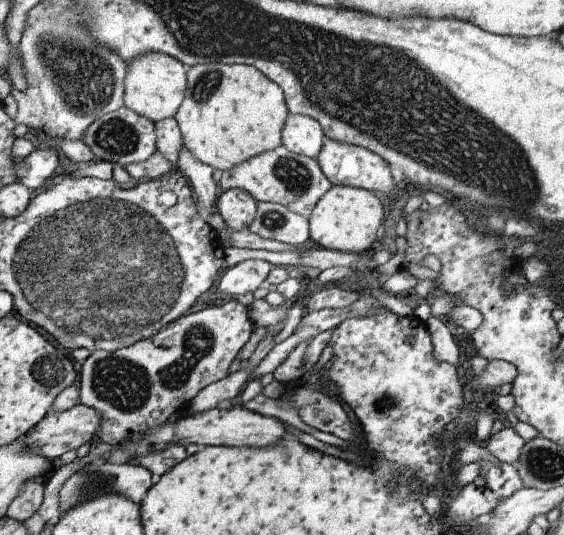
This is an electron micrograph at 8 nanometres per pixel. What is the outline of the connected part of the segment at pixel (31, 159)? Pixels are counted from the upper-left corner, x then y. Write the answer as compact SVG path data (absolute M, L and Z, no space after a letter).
M51 149L32 152L26 161L16 164L18 183L30 189L46 183L46 176L55 171L56 153Z

